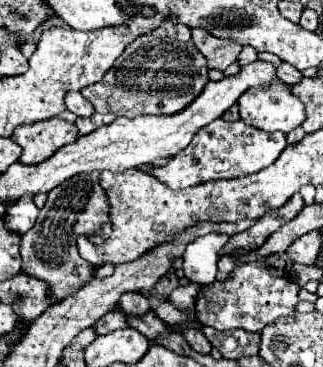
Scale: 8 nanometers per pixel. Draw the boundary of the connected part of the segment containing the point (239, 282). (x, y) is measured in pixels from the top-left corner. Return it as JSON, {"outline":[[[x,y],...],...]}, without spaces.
{"outline":[[[265,261],[243,263],[233,269],[233,279],[223,283],[211,283],[201,287],[201,295],[197,297],[197,321],[201,325],[209,325],[219,331],[231,329],[245,329],[245,331],[259,331],[263,325],[277,321],[279,317],[295,313],[295,305],[299,303],[297,297],[299,287],[289,281],[289,277],[273,277],[269,275]]]}

